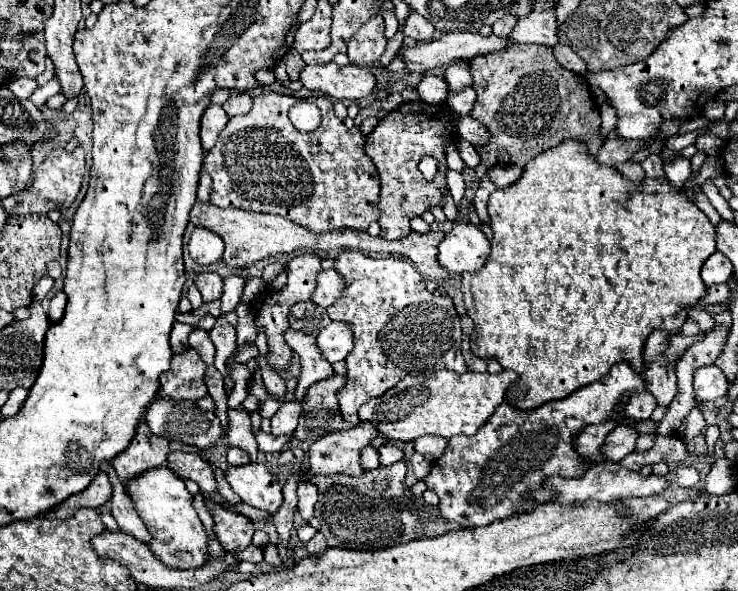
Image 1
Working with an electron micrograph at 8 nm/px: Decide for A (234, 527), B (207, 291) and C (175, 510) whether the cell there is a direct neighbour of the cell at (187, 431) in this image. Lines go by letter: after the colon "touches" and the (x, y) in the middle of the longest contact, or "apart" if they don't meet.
A: apart
B: apart
C: apart

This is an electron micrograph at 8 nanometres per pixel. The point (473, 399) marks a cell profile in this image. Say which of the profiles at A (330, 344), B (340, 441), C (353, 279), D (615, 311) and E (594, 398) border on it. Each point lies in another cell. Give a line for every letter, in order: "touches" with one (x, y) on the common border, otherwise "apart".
A: apart
B: touches (370, 423)
C: touches (405, 377)
D: touches (512, 382)
E: touches (479, 427)

